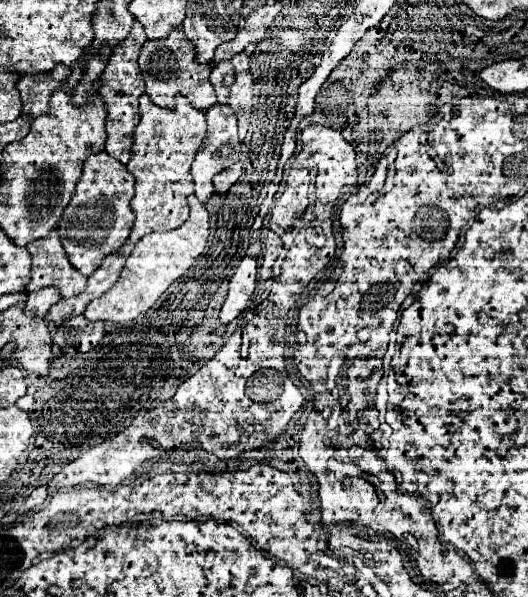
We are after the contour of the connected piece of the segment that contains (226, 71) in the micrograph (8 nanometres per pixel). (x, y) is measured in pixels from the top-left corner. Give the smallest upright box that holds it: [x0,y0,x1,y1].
[211,61,235,105]

